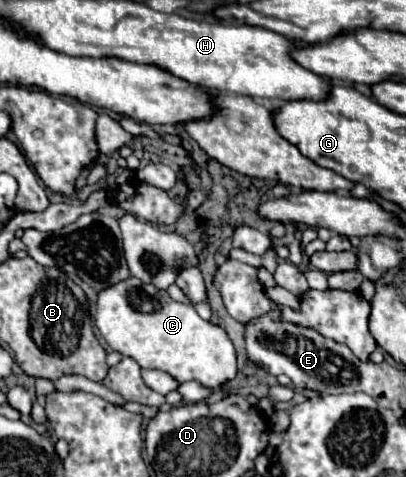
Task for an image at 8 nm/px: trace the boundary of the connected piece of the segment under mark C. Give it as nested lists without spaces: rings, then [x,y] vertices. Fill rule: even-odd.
[[[128,278],[98,294],[96,328],[112,350],[132,356],[142,368],[162,370],[176,382],[196,380],[204,388],[218,388],[236,378],[236,350],[224,328],[202,320],[192,306],[174,302],[166,292],[158,292],[160,308],[150,314],[136,308],[136,298],[144,298],[144,284],[136,278]]]

